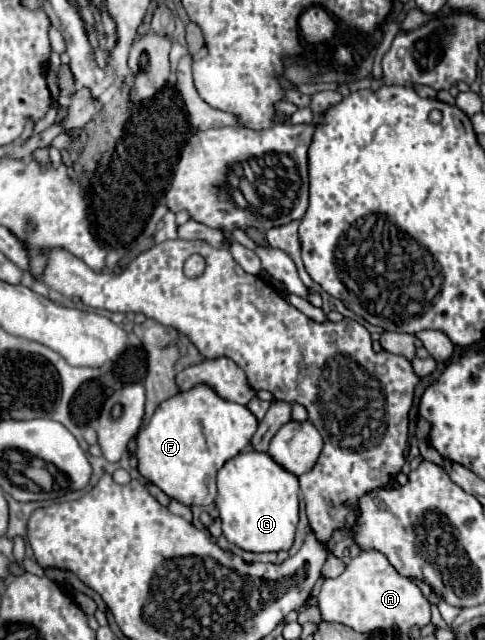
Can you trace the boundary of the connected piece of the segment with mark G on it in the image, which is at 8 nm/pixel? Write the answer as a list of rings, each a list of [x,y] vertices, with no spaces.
[[[241,452],[217,474],[217,510],[223,536],[247,552],[289,550],[299,522],[299,482],[263,452]]]

